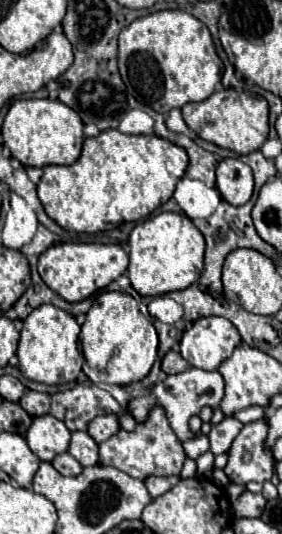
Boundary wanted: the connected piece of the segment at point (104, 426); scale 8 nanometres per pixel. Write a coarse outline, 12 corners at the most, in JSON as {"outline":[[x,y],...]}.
{"outline":[[102,415],[88,423],[88,435],[96,443],[112,437],[116,415]]}

